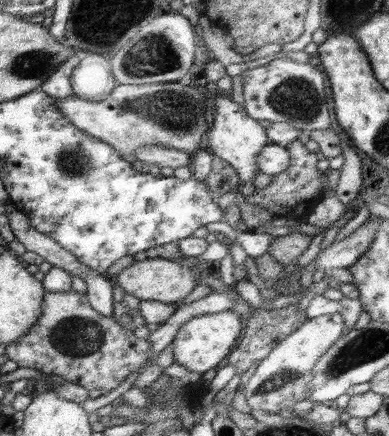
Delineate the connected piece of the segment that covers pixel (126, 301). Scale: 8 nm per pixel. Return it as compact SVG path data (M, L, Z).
M113 287L113 315L112 317L123 327L134 330L146 325L145 317L141 312L142 301L138 296L123 291L122 287Z

